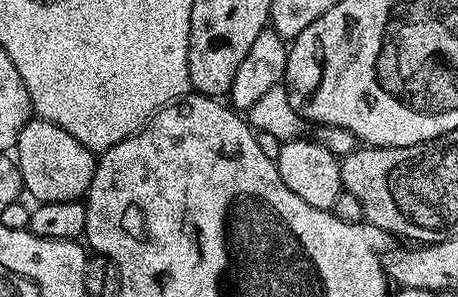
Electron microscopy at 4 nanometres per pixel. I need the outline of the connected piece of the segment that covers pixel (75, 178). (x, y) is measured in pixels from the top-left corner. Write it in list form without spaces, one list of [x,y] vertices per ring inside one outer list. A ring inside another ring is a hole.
[[[33,117],[21,129],[17,144],[17,162],[26,194],[42,203],[79,201],[93,181],[96,156],[82,147],[69,133],[44,119]]]

